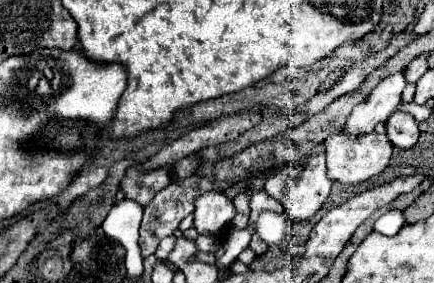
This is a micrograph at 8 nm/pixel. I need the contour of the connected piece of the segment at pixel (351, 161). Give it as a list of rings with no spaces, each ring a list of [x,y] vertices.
[[[379,124],[371,134],[359,136],[359,138],[351,138],[351,136],[347,136],[343,132],[331,134],[325,140],[329,178],[333,182],[339,182],[339,184],[345,184],[345,186],[365,182],[365,180],[381,174],[387,168],[387,164],[391,160],[391,152],[393,152],[393,146],[391,146],[391,142],[389,142],[389,138],[385,134],[385,124]]]

